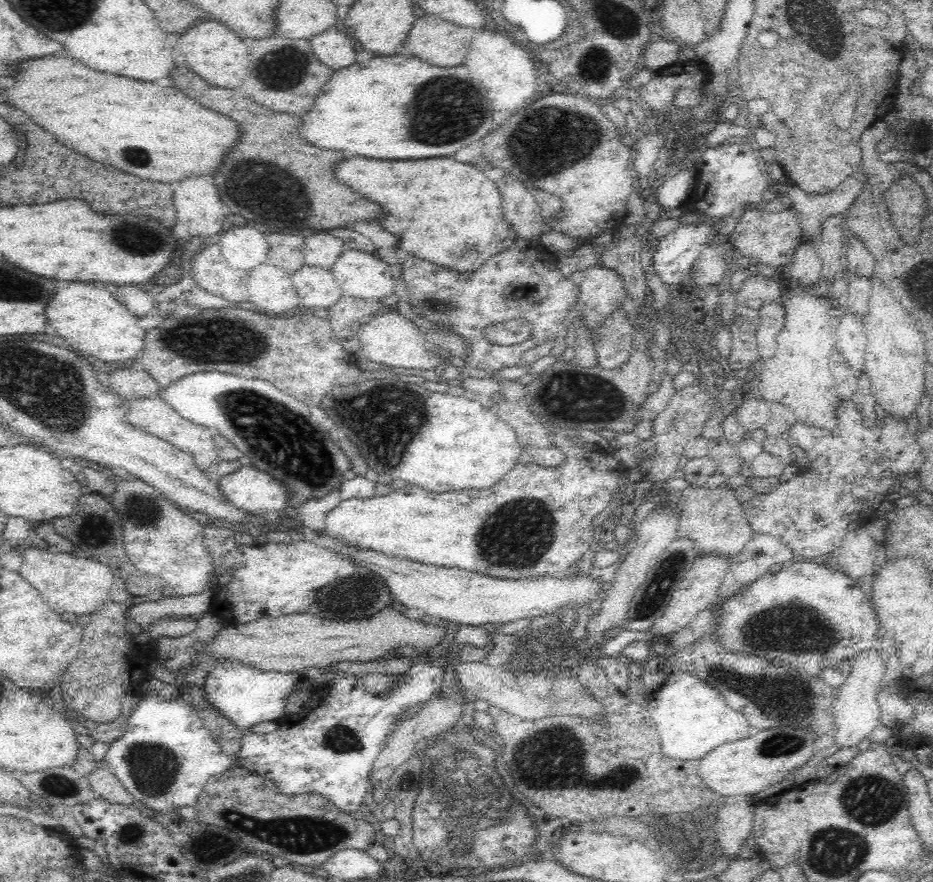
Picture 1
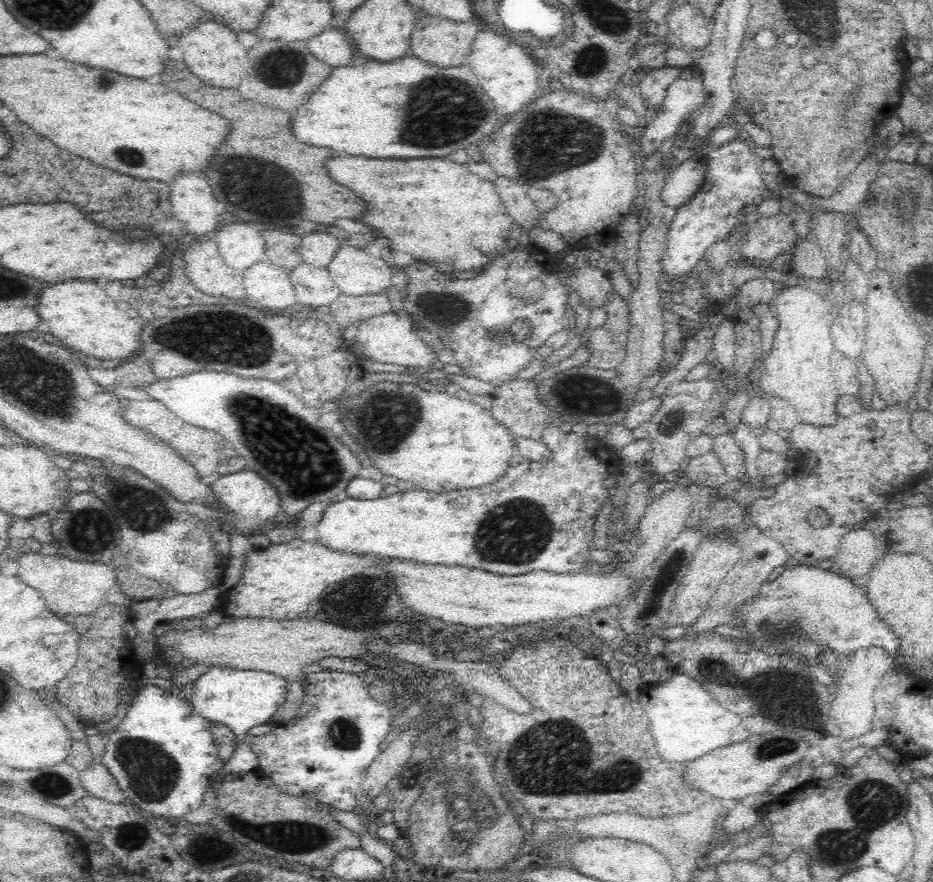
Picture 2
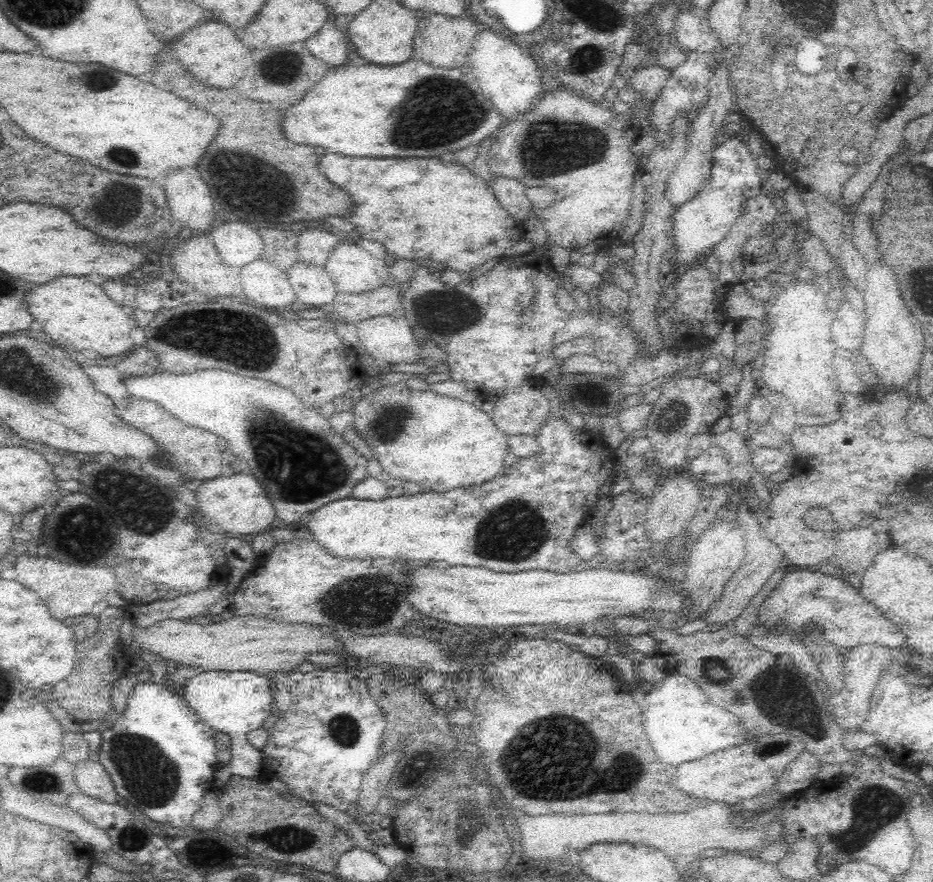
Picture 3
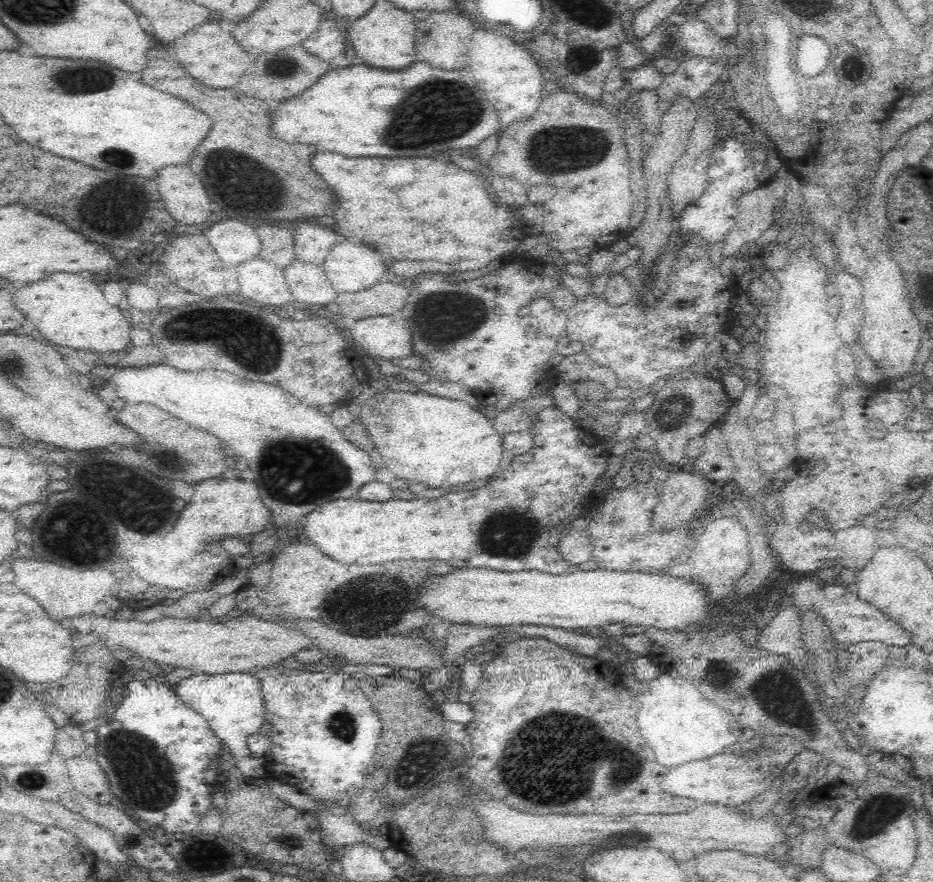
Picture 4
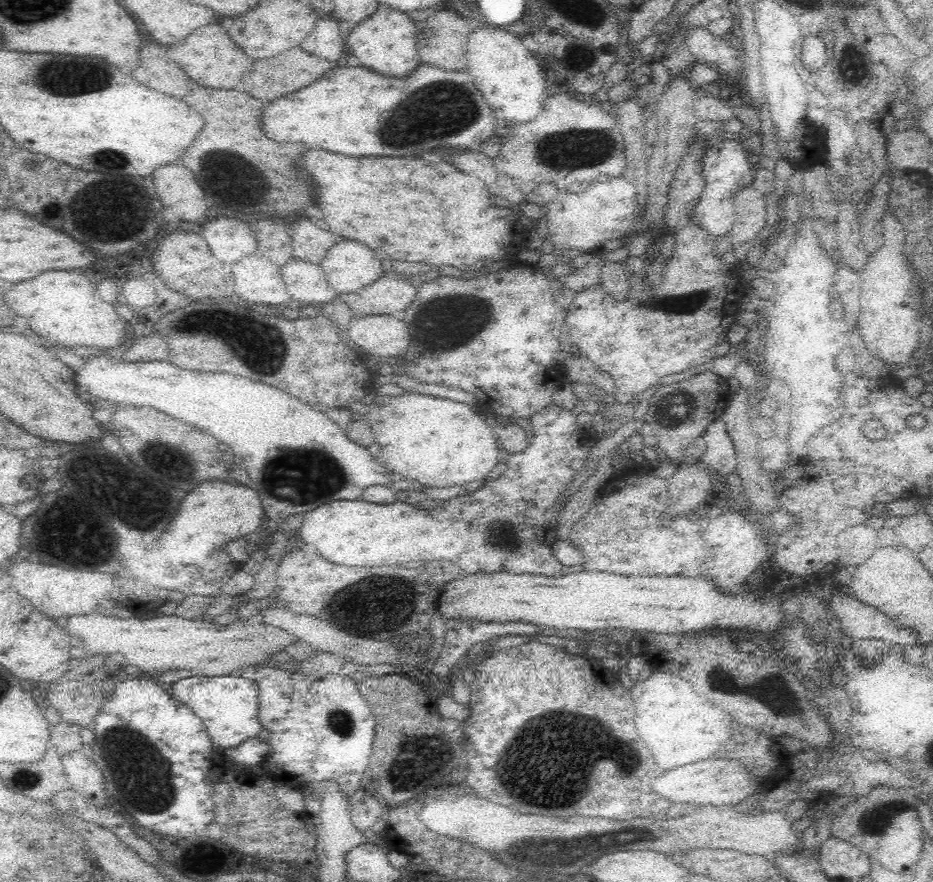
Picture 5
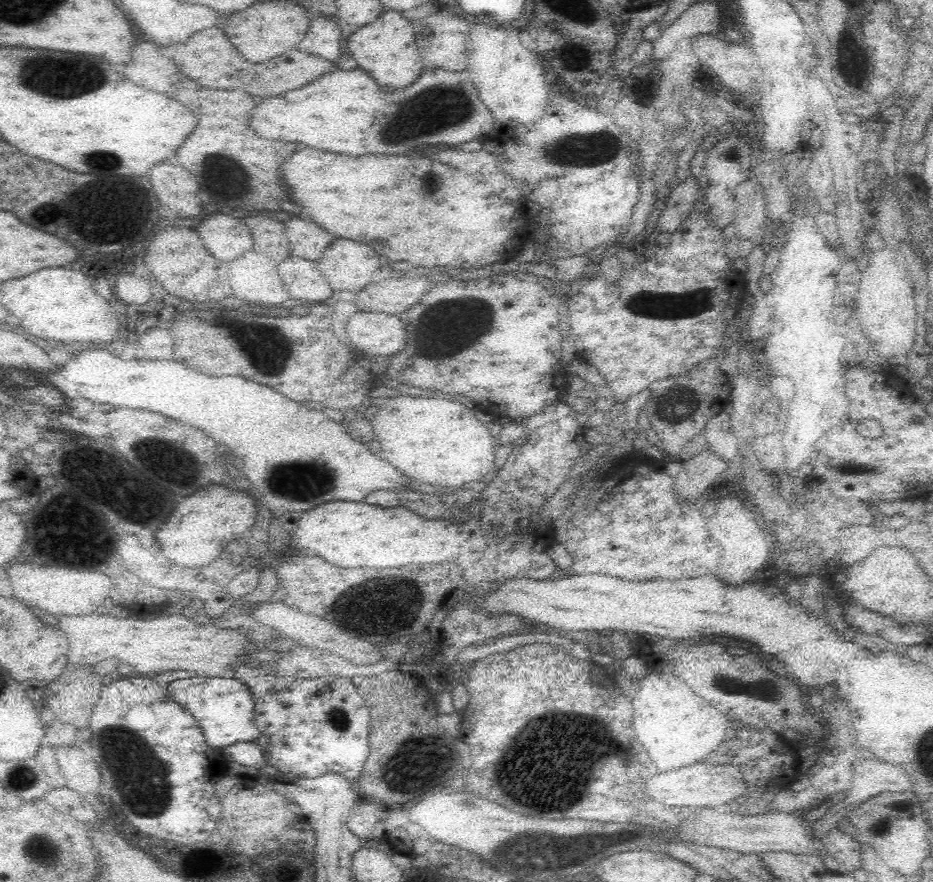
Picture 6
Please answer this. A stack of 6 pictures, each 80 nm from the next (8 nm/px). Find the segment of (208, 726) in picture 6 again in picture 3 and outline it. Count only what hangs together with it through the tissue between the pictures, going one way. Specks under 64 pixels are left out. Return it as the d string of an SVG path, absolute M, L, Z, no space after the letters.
M201 672L184 683L184 702L205 720L215 732L228 735L231 761L226 766L220 766L214 774L213 786L224 788L232 775L255 779L264 772L264 763L260 751L248 743L247 734L260 729L265 718L271 714L273 695L268 689L268 679L257 672Z

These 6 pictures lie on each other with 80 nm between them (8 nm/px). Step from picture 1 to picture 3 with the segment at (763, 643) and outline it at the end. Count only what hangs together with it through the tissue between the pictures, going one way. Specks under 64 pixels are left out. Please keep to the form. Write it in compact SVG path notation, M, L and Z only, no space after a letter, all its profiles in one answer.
M807 570L806 572L790 572L786 573L784 578L778 584L778 588L775 588L774 592L768 596L768 600L762 604L762 610L758 614L758 622L766 629L780 629L780 626L790 626L792 630L798 630L798 628L804 628L806 622L816 622L824 636L830 643L838 646L844 652L865 643L879 643L885 645L893 653L896 653L900 647L902 632L890 619L884 618L883 612L870 604L867 600L862 598L862 595L858 594L856 588L852 588L850 584L842 582L840 578L834 578L834 576L825 575L818 570Z

